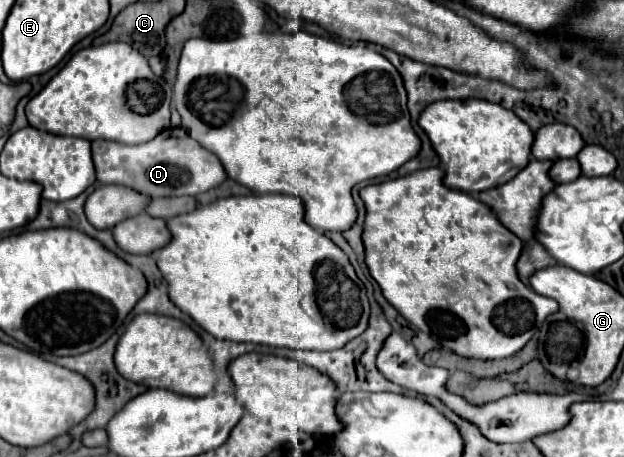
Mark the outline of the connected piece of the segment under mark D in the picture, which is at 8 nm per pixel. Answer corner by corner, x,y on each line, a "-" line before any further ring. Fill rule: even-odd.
183,127
165,129
153,141
141,145
125,145
115,141
97,139
93,141
93,163
97,169
97,183
107,185
125,185
149,197
179,197
179,195
199,195
227,179
227,173
219,157
197,141
193,141
-
191,177
191,179
189,179

